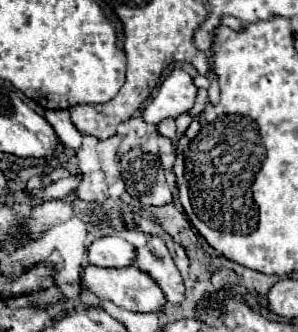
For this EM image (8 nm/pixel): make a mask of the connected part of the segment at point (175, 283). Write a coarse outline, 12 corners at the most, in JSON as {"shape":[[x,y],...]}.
{"shape":[[162,237],[136,247],[134,267],[150,275],[166,301],[184,299],[184,283]]}

